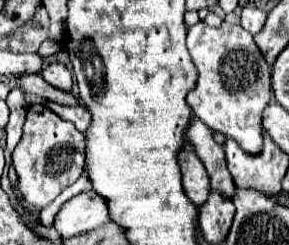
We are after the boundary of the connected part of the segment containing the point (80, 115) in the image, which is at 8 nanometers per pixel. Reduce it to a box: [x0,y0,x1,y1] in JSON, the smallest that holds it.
[47,102,89,132]

